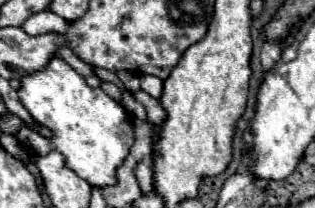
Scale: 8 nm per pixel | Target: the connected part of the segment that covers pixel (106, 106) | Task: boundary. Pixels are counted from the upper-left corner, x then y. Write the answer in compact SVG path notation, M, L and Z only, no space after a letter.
M54 56L46 64L46 70L38 70L38 74L28 74L20 80L20 84L20 102L40 126L52 132L52 136L46 138L22 128L16 134L22 148L34 150L34 154L38 156L48 154L50 150L58 150L66 158L66 168L74 170L80 178L90 182L90 186L104 188L116 184L116 168L124 162L134 142L132 118L122 108L122 104L118 104L100 88L88 86L84 76L80 76L58 56Z

